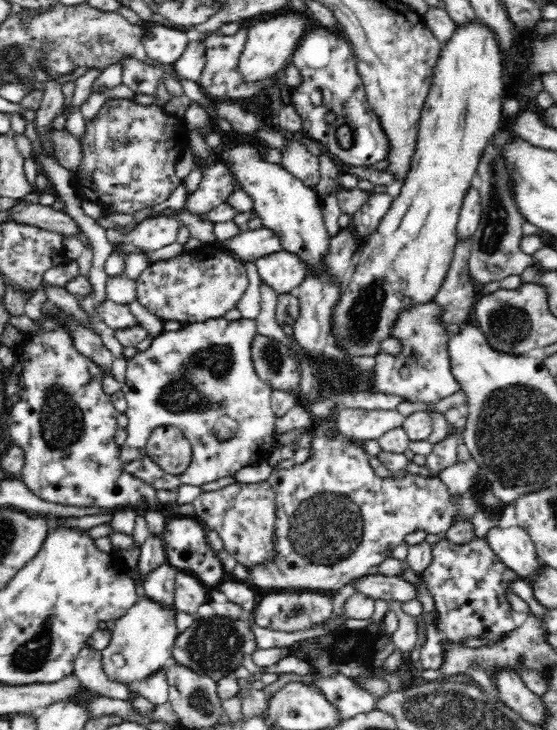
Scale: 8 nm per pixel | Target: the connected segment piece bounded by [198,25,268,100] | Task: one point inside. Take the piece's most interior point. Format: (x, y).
(220, 79)

